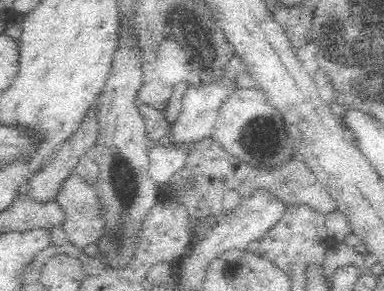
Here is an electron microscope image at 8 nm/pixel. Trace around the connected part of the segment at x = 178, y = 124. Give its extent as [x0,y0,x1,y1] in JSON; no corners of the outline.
[167,76,235,148]

